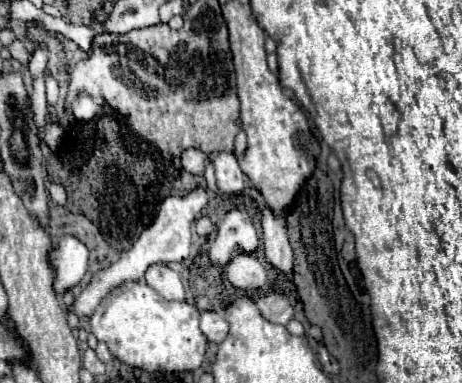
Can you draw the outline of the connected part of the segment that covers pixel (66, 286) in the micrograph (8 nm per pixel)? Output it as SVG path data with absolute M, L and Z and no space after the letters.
M64 236L60 240L60 248L54 248L50 252L50 262L56 268L56 282L54 290L62 294L64 290L70 290L76 286L88 268L88 250L86 246L76 240L74 236Z

